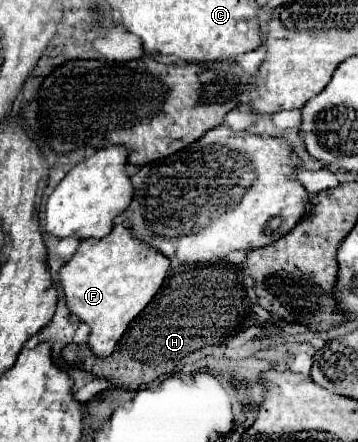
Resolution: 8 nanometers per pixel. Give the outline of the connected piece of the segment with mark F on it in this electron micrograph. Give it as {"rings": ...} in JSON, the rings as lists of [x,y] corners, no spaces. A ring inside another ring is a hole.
{"rings":[[[125,222],[115,224],[105,238],[81,240],[77,252],[59,270],[59,286],[69,312],[89,326],[87,346],[97,358],[107,358],[113,352],[129,322],[161,288],[167,270],[169,260],[161,252],[133,240]]]}

